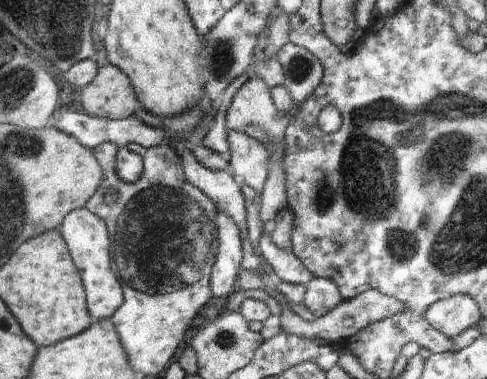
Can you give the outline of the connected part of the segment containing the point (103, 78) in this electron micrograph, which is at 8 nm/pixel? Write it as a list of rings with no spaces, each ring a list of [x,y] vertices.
[[[110,64],[101,67],[80,93],[84,113],[97,118],[124,119],[140,107],[129,77]]]

